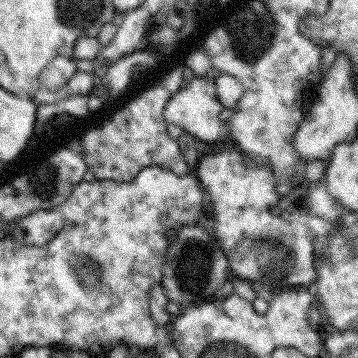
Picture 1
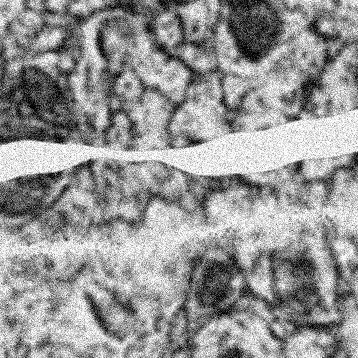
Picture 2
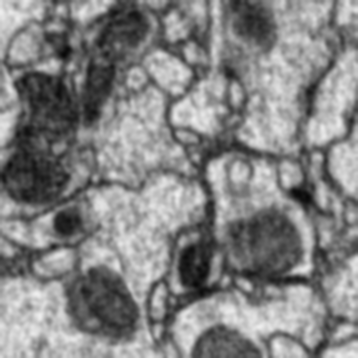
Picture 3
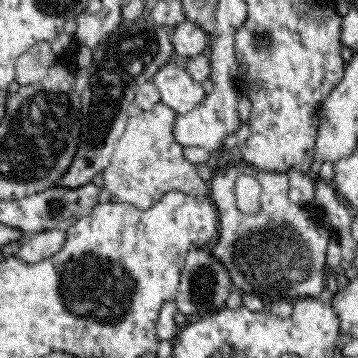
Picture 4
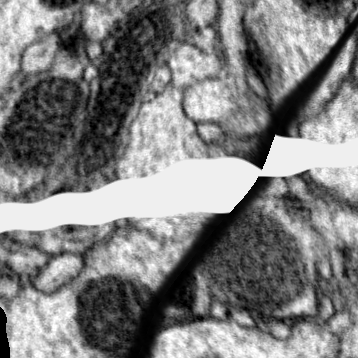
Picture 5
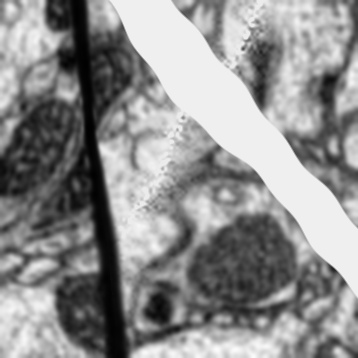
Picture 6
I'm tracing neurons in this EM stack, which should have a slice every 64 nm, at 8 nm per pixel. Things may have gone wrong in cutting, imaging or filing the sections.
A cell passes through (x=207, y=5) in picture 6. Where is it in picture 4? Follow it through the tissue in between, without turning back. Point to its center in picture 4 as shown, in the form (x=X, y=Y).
(x=189, y=41)

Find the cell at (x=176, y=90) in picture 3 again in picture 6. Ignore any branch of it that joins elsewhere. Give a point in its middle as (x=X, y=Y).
(x=145, y=115)

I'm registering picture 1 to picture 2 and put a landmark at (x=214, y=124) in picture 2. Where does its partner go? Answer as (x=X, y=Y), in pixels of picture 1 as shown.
(x=208, y=120)

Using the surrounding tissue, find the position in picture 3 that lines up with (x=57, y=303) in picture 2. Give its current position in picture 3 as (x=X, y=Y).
(x=55, y=301)

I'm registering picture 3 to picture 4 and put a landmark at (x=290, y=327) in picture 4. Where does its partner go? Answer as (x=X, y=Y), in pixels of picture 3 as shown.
(x=281, y=310)

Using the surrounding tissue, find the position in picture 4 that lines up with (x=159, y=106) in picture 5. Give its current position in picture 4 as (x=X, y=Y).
(x=146, y=124)

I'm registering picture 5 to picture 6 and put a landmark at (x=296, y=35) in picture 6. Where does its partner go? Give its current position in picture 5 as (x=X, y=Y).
(x=291, y=50)

